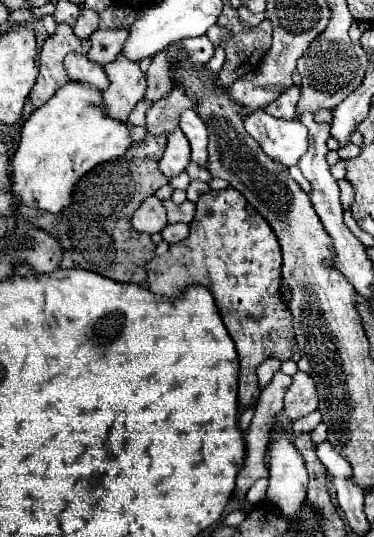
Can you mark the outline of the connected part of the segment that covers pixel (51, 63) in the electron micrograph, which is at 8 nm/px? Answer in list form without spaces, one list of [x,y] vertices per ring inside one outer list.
[[[67,23],[57,25],[55,35],[49,35],[39,51],[39,75],[31,91],[31,101],[35,107],[41,107],[61,85],[69,81],[63,67],[63,57],[71,51],[87,53],[89,47],[89,39],[77,39]]]

